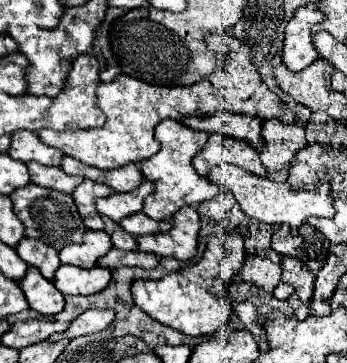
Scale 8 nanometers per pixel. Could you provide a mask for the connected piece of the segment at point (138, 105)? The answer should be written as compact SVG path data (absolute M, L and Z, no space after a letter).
M227 34L227 86L213 86L213 82L199 82L191 86L175 86L175 88L161 88L147 84L143 80L135 80L131 76L119 74L113 82L99 84L97 88L97 106L107 116L103 128L95 130L75 130L75 132L55 132L55 130L41 130L39 138L45 144L65 152L67 156L97 166L101 170L113 170L127 164L137 164L153 154L157 154L157 140L153 136L155 126L165 120L183 120L185 116L211 116L221 110L237 112L237 114L251 114L259 118L277 118L285 124L295 122L295 112L273 94L265 82L261 80L255 62L251 58L251 48L239 38Z

